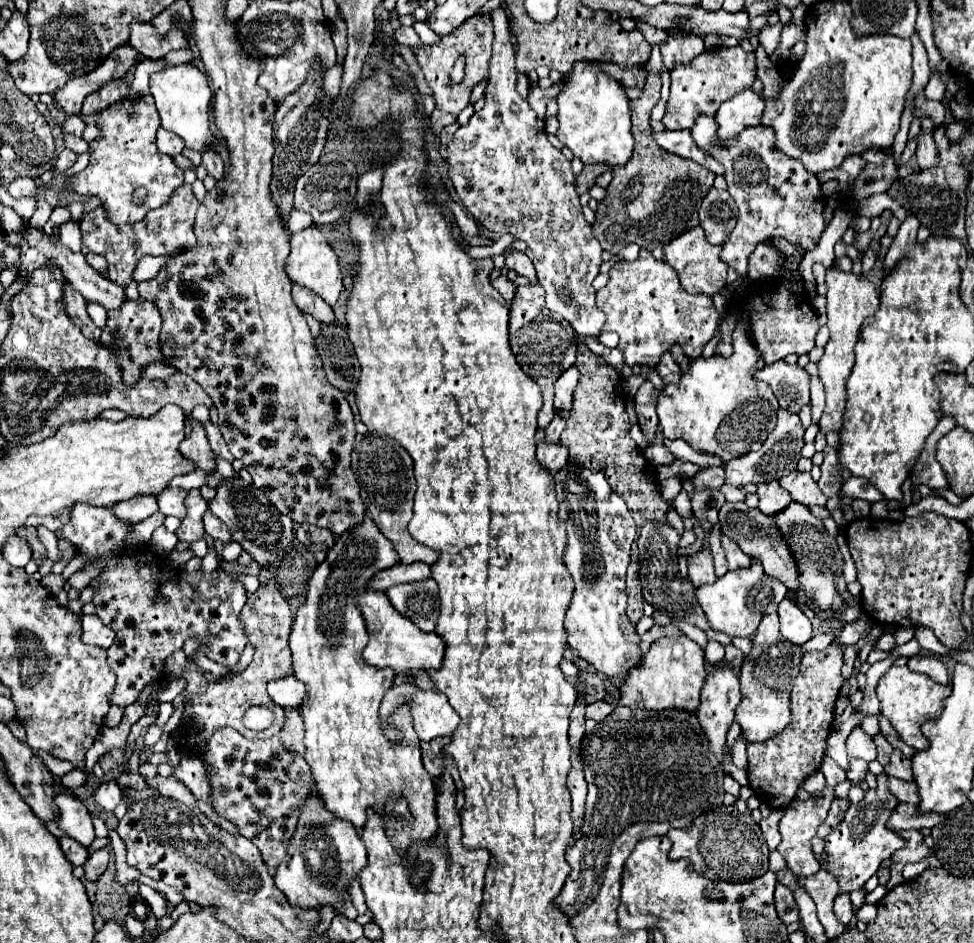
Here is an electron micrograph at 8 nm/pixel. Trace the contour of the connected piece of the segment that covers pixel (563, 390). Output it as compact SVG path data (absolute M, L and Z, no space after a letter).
M570 367L560 375L560 379L556 381L556 397L554 397L556 409L572 409L572 397L578 381L580 381L580 373L576 367Z

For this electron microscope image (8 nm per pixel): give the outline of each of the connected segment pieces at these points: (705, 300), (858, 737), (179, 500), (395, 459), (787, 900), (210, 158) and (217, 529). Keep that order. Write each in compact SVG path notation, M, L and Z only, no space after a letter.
M650 253L636 261L616 263L610 269L608 285L596 291L596 303L606 313L604 331L616 331L620 335L618 349L630 367L654 367L672 343L680 343L684 355L698 357L704 345L714 337L722 319L712 297L684 293L676 271L668 263L654 259Z
M854 727L852 733L846 739L846 749L850 757L858 757L864 761L876 759L876 747L872 743L872 737L862 731L862 727Z
M164 489L164 493L158 495L158 507L160 513L164 515L174 515L178 519L186 517L186 507L184 507L184 499L186 499L186 491L184 489Z
M366 433L358 435L354 441L352 451L352 471L360 483L360 495L366 505L366 511L382 531L382 535L394 545L400 563L434 563L438 559L438 553L434 549L428 549L426 545L420 545L416 539L410 537L406 525L410 521L412 503L414 503L414 475L412 475L412 459L396 441L386 437L384 433Z
M778 883L776 885L776 893L774 893L774 901L776 901L776 911L778 911L778 917L784 925L790 925L790 923L796 923L798 921L798 907L796 907L796 901L792 897L792 891Z
M206 151L206 153L202 153L202 165L206 167L208 175L212 175L216 181L224 179L224 175L226 175L224 161L222 161L222 157L220 157L216 151Z
M206 511L206 515L204 515L204 529L212 539L220 539L224 545L232 541L228 527L220 519L216 519L210 511Z

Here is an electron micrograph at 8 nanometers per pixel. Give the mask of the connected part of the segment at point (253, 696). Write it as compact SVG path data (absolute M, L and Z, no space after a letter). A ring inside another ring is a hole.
M264 583L260 585L260 589L256 593L248 593L246 605L240 613L240 621L244 625L244 633L248 637L248 643L254 645L254 659L252 663L240 671L234 677L224 677L218 681L208 681L206 675L202 671L198 671L198 663L188 657L188 667L182 673L182 679L186 681L184 691L172 701L174 709L184 709L184 715L180 719L178 729L172 733L178 749L184 753L196 753L196 757L200 761L204 761L204 753L208 747L208 741L212 737L212 731L218 727L232 727L238 729L244 737L248 739L268 739L274 737L276 733L280 733L280 729L284 727L286 715L284 709L280 709L266 691L268 681L272 679L280 679L292 673L290 669L290 649L288 649L288 635L290 635L290 625L292 625L292 613L290 613L290 603L288 599L280 593L280 589L276 589L276 585L272 583ZM250 705L266 705L274 711L276 715L276 725L268 727L262 733L246 733L244 725L242 725L242 715Z

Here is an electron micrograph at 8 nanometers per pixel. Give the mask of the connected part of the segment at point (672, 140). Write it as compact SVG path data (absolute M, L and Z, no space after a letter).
M662 131L662 133L654 133L654 139L668 153L688 157L690 161L696 161L698 165L704 165L712 173L720 173L720 175L724 173L722 165L712 155L698 149L698 145L694 143L690 131Z

